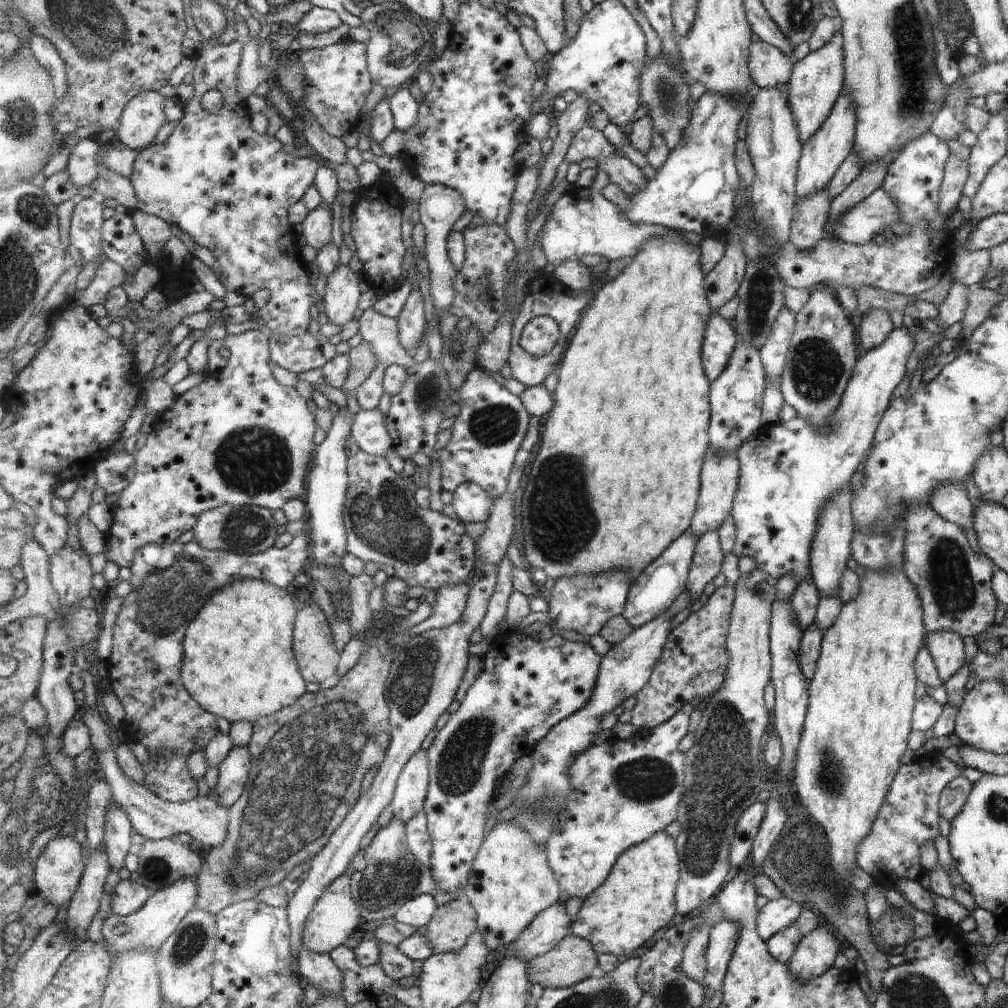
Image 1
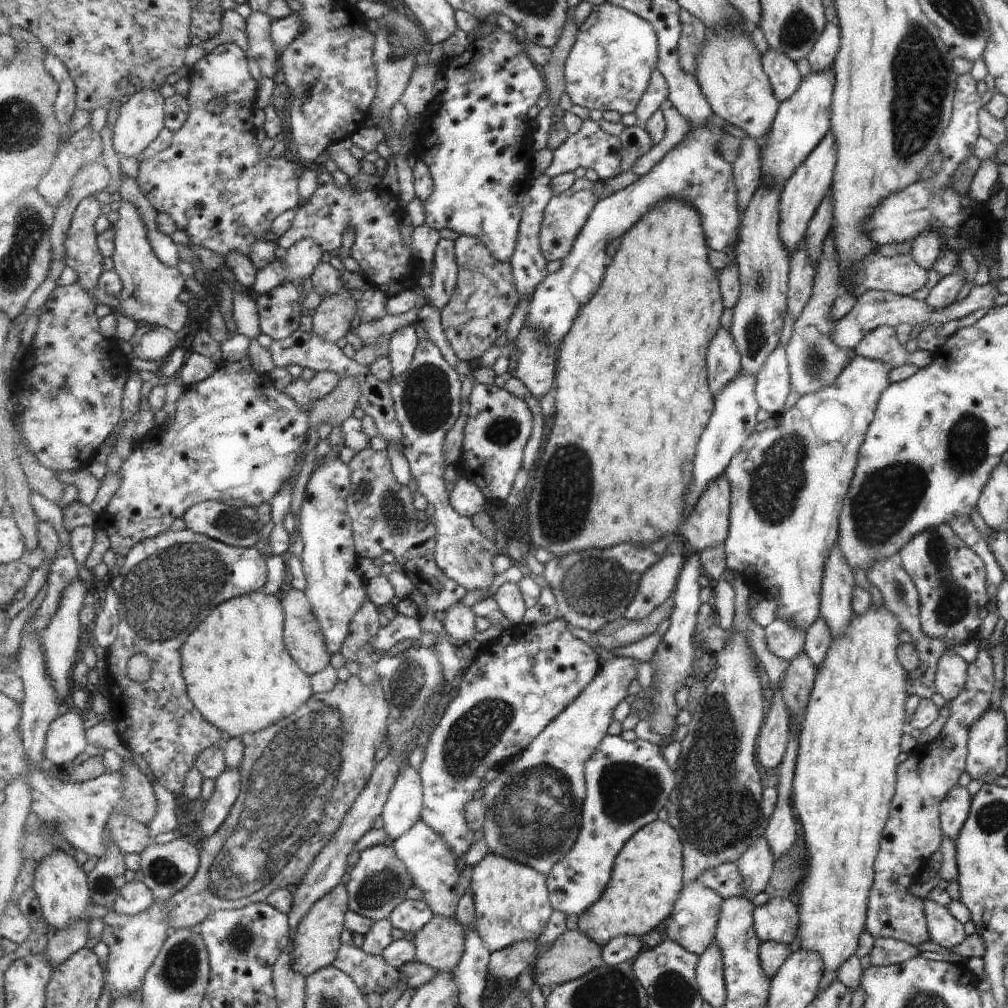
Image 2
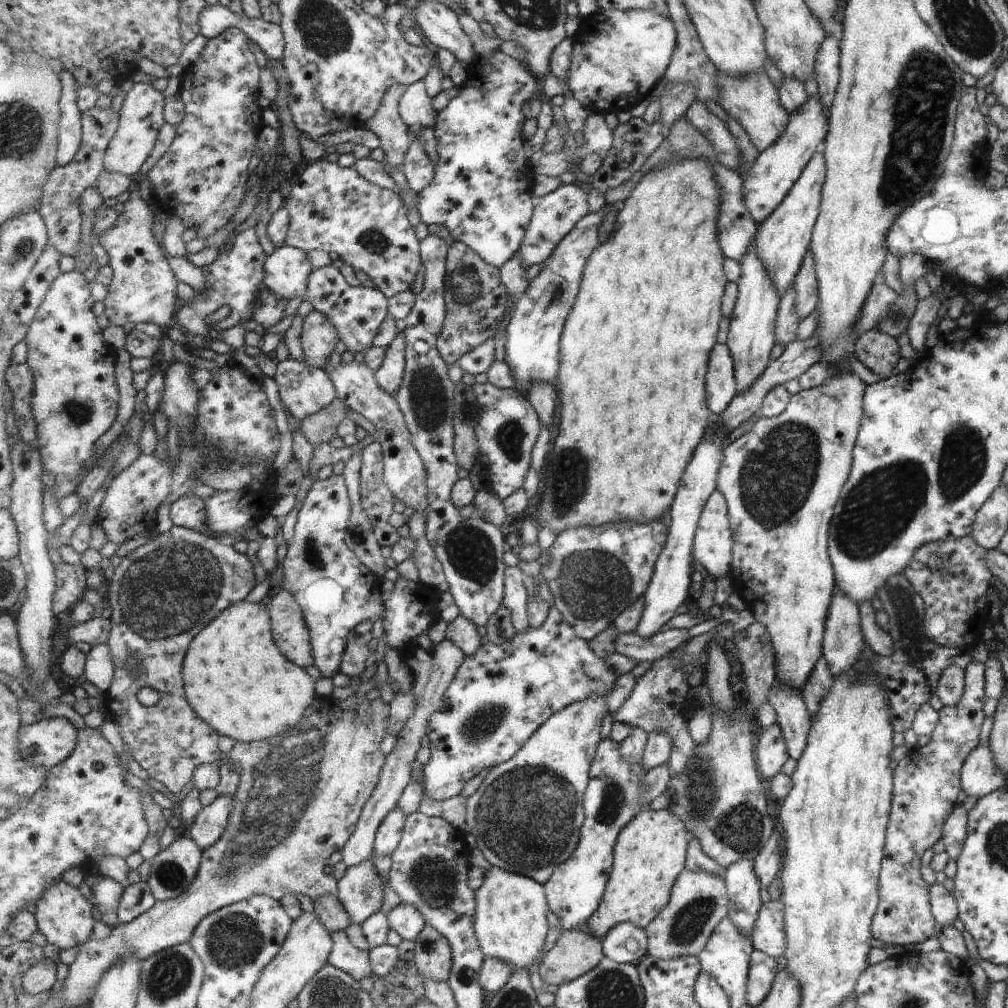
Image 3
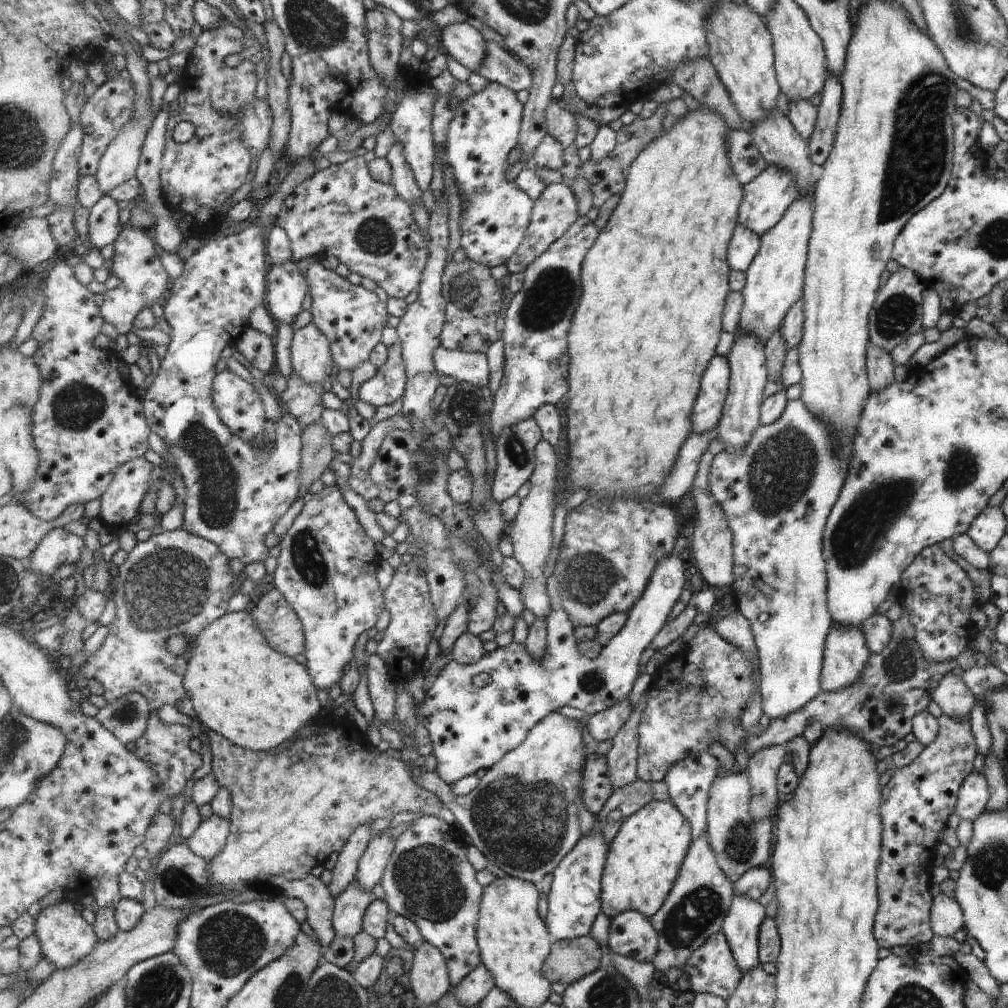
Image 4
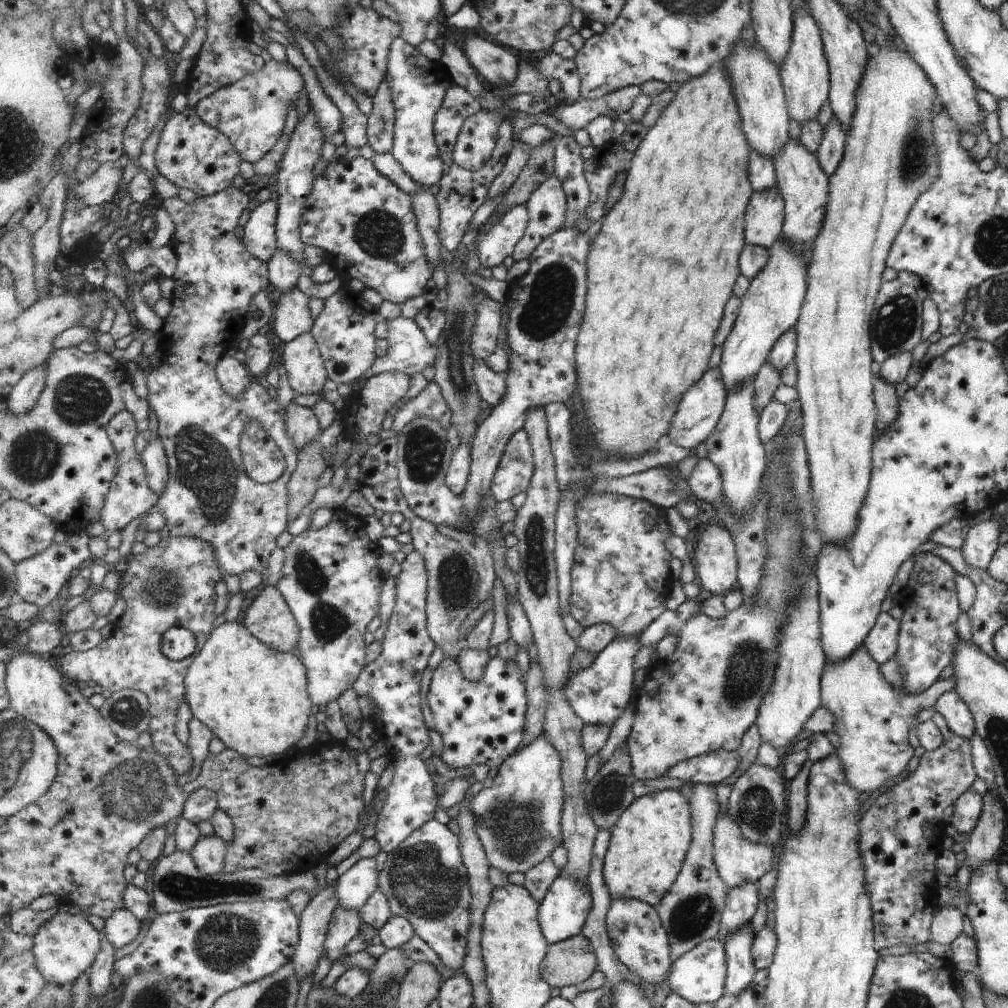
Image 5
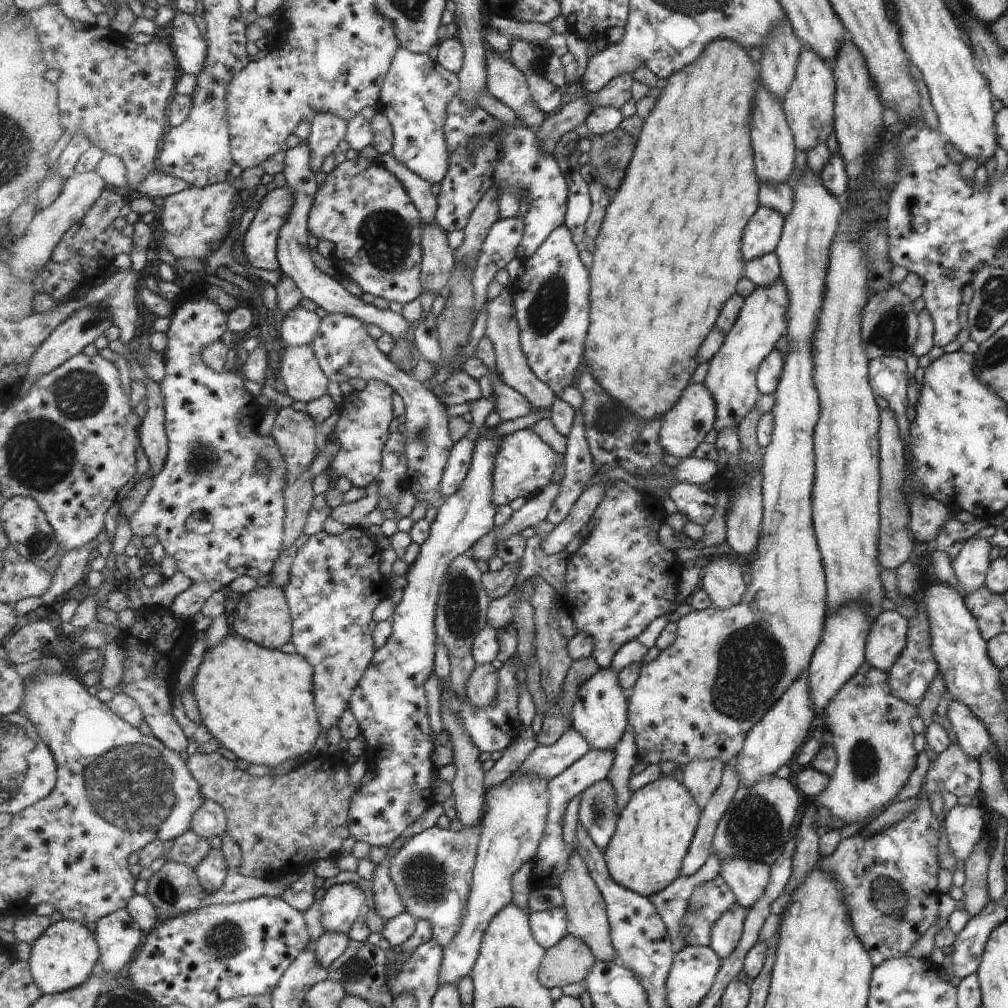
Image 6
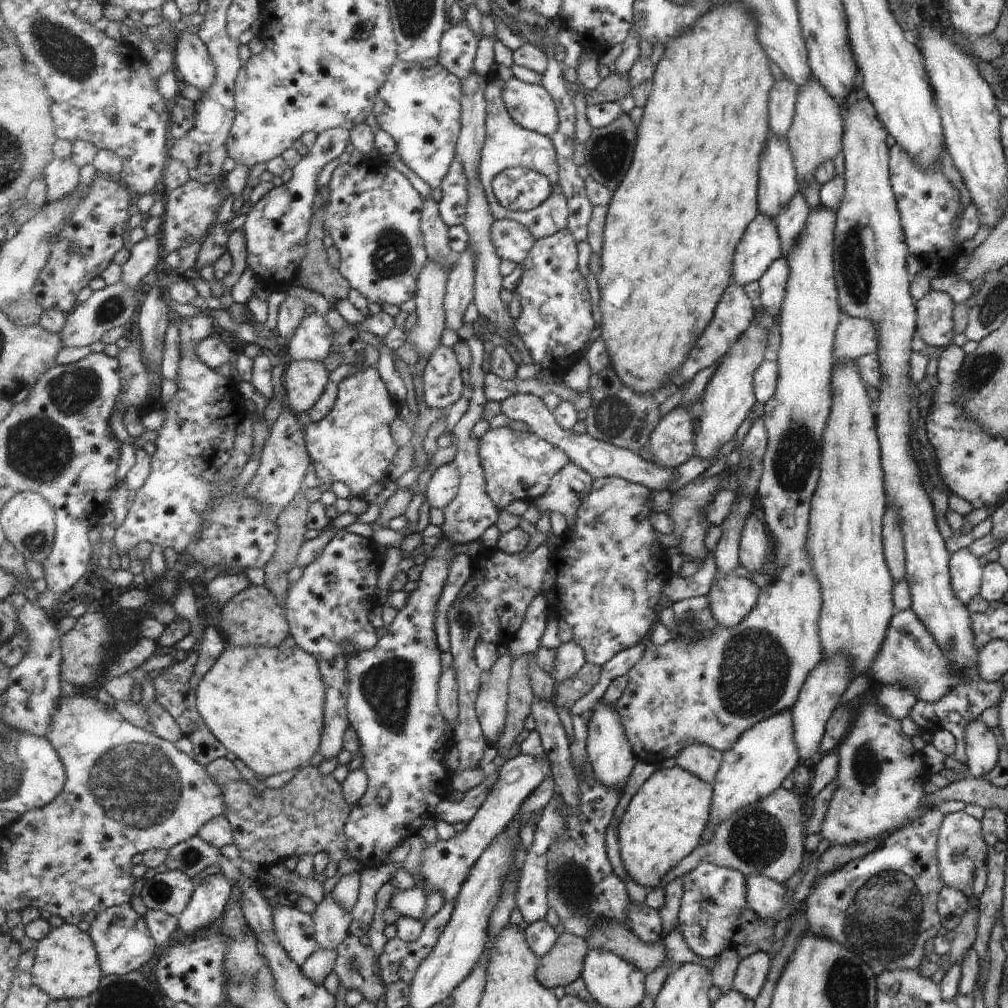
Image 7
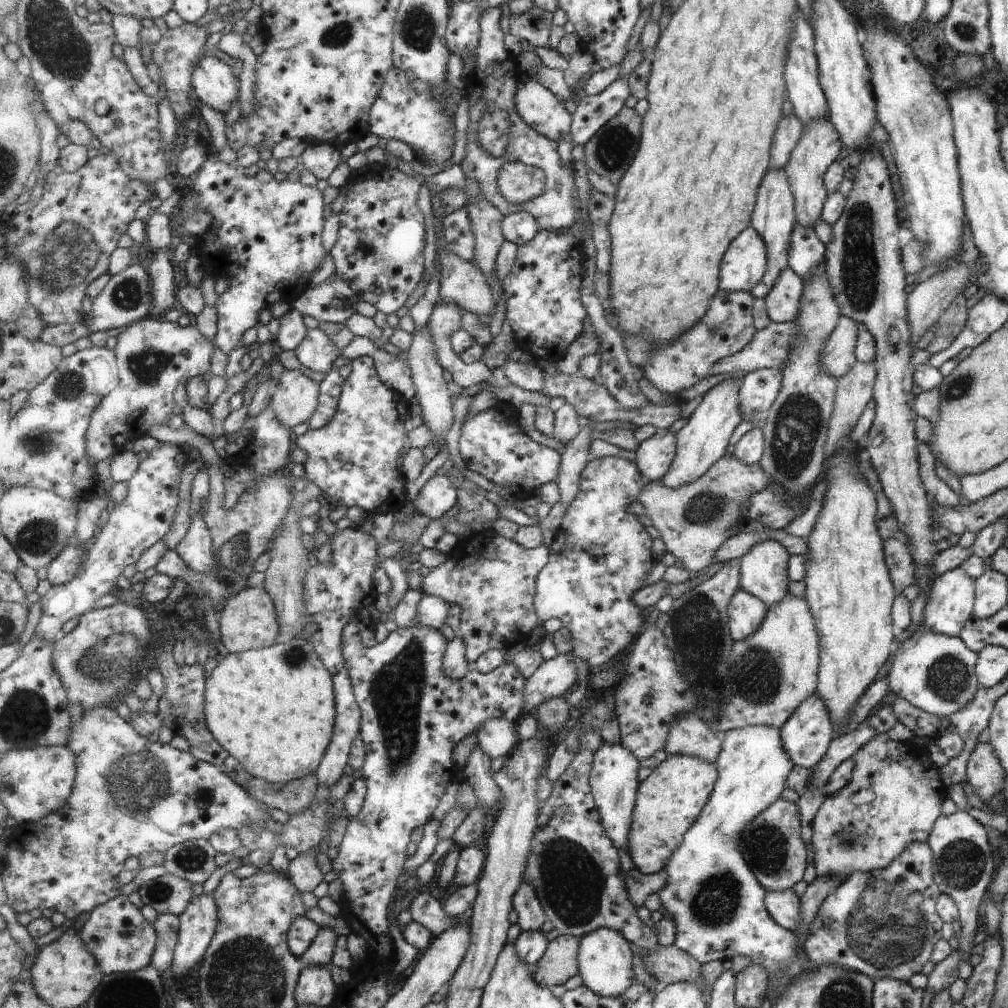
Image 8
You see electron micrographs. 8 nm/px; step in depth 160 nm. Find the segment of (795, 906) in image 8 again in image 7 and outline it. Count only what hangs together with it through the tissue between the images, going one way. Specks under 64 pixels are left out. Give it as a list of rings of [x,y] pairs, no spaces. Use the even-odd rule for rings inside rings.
[[[755,874],[746,878],[746,888],[749,907],[761,918],[772,918],[782,909],[786,891],[781,883]]]

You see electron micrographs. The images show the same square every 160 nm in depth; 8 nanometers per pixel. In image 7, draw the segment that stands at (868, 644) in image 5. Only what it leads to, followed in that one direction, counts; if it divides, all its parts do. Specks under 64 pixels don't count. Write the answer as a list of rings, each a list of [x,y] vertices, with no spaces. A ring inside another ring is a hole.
[[[910,610],[896,611],[889,620],[887,631],[880,643],[876,658],[865,672],[865,676],[879,687],[897,683],[909,687],[918,701],[937,703],[947,692],[952,691],[965,679],[961,679],[959,671],[954,670],[950,663],[943,657],[931,634],[925,630],[923,624]]]

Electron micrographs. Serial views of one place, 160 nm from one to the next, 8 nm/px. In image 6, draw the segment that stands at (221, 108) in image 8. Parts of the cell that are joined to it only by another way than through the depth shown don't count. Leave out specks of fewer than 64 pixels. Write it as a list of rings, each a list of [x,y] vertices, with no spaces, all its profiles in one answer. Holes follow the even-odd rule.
[[[178,11],[171,28],[170,43],[173,45],[180,71],[199,76],[205,68],[209,48],[195,18],[193,15]]]

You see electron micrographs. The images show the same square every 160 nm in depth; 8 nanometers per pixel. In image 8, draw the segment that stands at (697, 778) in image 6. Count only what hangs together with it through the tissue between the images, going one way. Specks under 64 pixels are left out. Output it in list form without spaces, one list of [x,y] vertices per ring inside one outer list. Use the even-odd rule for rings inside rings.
[[[685,714],[679,720],[675,718],[665,751],[668,756],[695,756],[716,764],[722,744],[722,735],[711,730],[697,714]]]

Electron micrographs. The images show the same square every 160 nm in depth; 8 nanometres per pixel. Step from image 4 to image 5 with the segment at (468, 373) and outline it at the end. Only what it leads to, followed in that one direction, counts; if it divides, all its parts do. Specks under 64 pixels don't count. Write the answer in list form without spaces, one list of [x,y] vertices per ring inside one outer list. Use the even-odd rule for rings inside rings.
[[[401,316],[387,322],[389,335],[388,353],[385,358],[377,357],[375,370],[381,372],[403,371],[410,377],[435,367],[439,358],[439,347],[430,344],[415,319]],[[483,359],[474,360],[474,379],[482,399],[495,408],[507,392],[507,374],[491,370]]]

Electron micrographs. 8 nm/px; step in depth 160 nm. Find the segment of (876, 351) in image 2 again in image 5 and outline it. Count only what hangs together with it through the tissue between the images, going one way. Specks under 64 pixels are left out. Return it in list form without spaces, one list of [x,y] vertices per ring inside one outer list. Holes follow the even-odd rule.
[[[874,374],[872,378],[872,399],[876,408],[875,433],[880,433],[897,416],[894,386]]]

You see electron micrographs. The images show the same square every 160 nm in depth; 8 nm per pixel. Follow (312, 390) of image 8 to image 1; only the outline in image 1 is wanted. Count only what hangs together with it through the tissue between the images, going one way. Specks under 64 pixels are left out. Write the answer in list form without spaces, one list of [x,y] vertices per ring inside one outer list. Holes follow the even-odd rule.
[[[340,264],[326,280],[324,304],[332,324],[343,327],[353,320],[353,312],[359,308],[361,290],[357,273],[346,264]]]

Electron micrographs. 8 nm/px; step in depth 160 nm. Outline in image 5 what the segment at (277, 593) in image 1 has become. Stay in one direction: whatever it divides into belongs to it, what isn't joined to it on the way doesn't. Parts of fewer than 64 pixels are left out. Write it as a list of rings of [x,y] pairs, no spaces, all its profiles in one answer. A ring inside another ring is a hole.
[[[227,621],[210,633],[205,646],[193,658],[188,677],[188,707],[193,716],[206,724],[219,740],[249,756],[270,756],[287,752],[307,730],[313,700],[308,691],[308,670],[301,658],[281,653],[261,642],[244,624]]]

